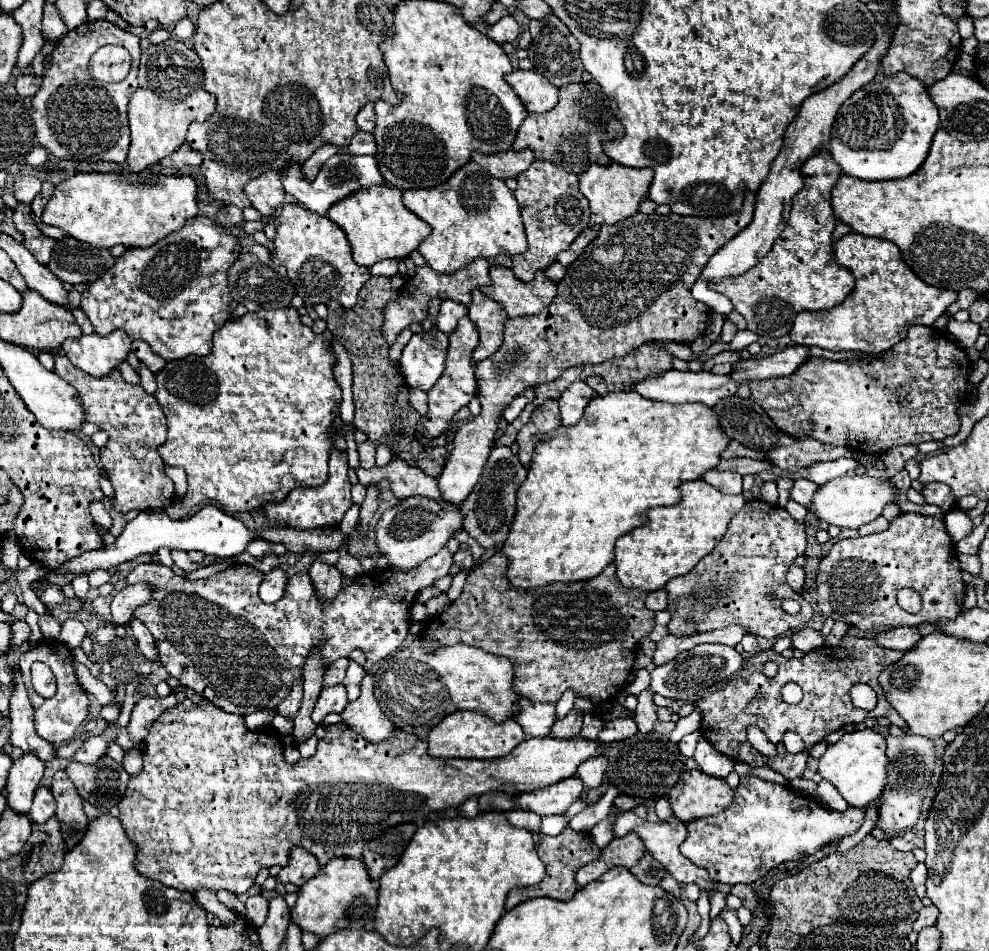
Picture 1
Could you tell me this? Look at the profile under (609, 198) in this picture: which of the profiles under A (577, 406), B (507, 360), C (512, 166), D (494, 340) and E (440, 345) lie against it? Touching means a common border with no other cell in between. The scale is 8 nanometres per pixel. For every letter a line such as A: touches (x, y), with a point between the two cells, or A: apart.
A: apart
B: touches (621, 219)
C: apart
D: apart
E: apart

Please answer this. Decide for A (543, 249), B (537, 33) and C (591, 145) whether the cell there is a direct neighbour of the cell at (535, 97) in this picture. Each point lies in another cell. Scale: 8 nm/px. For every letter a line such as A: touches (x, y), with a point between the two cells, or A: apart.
A: apart
B: touches (546, 78)
C: touches (549, 109)

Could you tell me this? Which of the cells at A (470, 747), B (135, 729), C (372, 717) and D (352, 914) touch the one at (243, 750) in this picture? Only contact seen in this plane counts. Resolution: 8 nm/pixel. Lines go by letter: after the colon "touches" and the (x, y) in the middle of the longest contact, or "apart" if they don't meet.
A: touches (469, 758)
B: touches (156, 719)
C: touches (363, 736)
D: touches (341, 856)

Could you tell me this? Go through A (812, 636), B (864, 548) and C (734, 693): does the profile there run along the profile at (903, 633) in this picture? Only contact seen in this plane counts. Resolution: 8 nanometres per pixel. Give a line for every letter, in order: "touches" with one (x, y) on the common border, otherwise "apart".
A: apart
B: touches (897, 627)
C: touches (887, 647)

